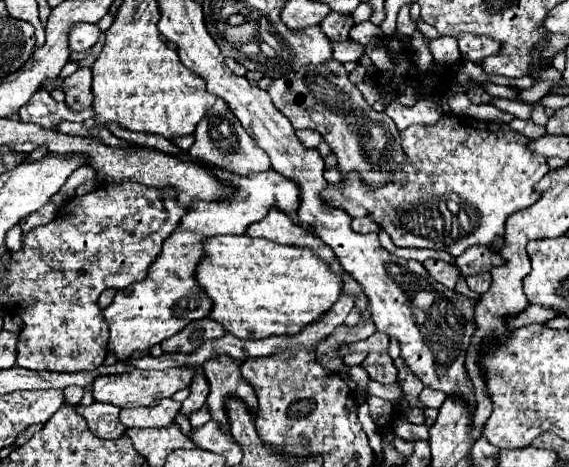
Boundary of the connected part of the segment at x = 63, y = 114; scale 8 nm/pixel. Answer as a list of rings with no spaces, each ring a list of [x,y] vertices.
[[[38,89],[32,99],[20,107],[18,111],[20,121],[24,123],[36,123],[44,129],[56,129],[60,121],[84,121],[86,115],[94,117],[92,109],[84,109],[82,113],[70,111],[64,103],[56,103],[48,91]]]

